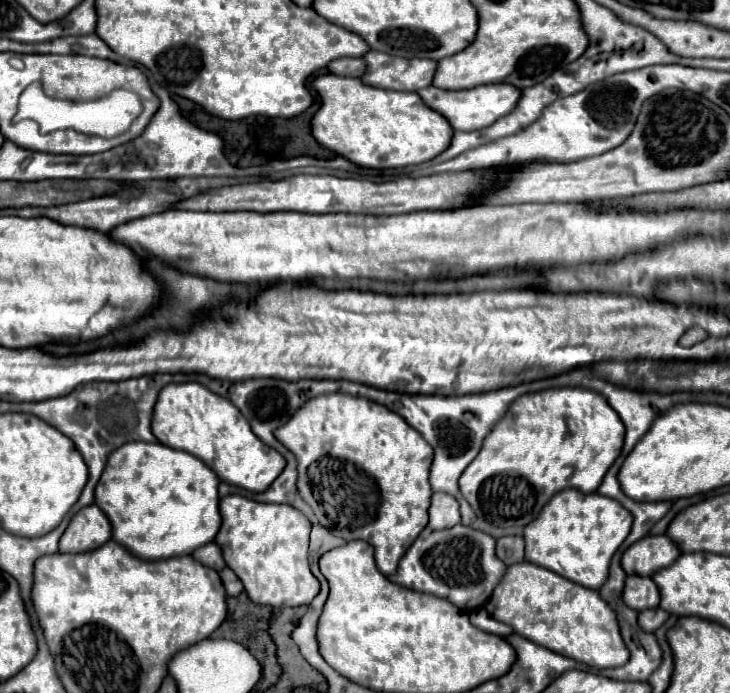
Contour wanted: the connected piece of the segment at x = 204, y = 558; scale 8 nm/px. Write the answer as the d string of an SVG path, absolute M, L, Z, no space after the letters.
M207 543L199 549L193 551L193 559L203 563L205 567L211 567L215 571L221 571L225 567L225 561L223 561L223 555L221 555L221 549L215 545L215 543Z

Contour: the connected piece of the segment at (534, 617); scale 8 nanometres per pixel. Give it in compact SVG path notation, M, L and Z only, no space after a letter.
M523 561L507 567L501 583L483 607L493 619L507 623L521 637L585 665L607 669L619 667L629 659L615 613L603 603L599 593L579 587L539 565Z

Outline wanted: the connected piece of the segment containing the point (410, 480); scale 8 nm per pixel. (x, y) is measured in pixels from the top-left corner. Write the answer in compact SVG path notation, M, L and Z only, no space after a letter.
M343 393L319 395L305 401L303 407L299 407L299 411L275 431L275 437L295 455L299 495L313 509L317 521L335 537L345 541L363 539L371 543L375 547L375 563L379 571L383 571L383 575L395 573L399 559L429 521L431 445L427 445L425 439L401 419L401 415L389 411L385 405Z

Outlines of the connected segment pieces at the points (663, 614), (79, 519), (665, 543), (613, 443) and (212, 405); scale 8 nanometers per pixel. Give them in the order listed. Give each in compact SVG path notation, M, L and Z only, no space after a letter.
M655 607L655 609L645 609L645 611L641 611L639 617L637 617L637 623L639 623L639 627L641 627L643 631L651 633L651 631L659 629L659 627L665 623L667 617L669 617L667 611Z
M93 503L81 511L77 511L65 533L59 541L61 553L81 553L101 547L111 539L111 523L105 513Z
M649 535L633 543L621 557L621 567L627 575L653 575L669 567L681 555L679 547L667 535Z
M561 387L525 393L515 403L511 403L507 415L495 425L495 431L483 441L483 451L479 451L475 463L463 471L459 479L459 489L469 501L477 517L491 521L497 527L525 527L531 523L543 505L563 489L579 489L583 493L595 493L601 485L603 475L617 459L623 447L625 427L607 407L603 395L580 387Z
M199 383L165 385L155 403L151 431L161 445L195 455L207 463L221 481L253 493L265 491L285 467L285 459L253 435L247 419L231 401L215 395Z

